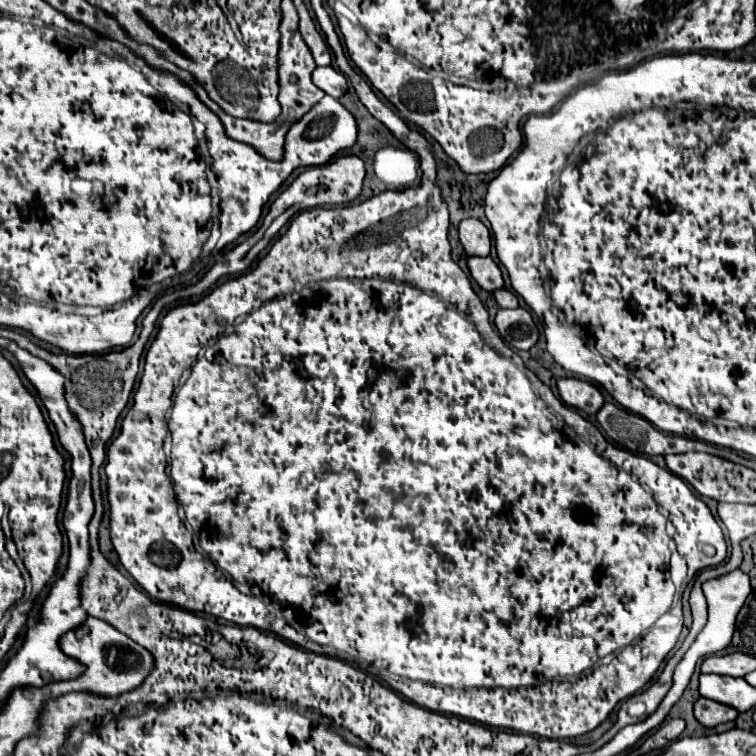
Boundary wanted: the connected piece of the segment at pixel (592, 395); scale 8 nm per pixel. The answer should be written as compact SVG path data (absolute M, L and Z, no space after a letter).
M558 379L558 395L564 405L580 409L586 415L596 415L604 405L602 393L592 383L580 379Z

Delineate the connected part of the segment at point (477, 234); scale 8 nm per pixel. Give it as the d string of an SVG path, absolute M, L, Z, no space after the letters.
M478 219L460 221L458 237L466 255L490 255L490 231Z

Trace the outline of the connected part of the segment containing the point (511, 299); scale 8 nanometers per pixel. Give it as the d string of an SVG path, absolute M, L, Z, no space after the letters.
M496 289L494 293L494 299L500 307L518 307L518 299L512 291L506 291L506 289Z

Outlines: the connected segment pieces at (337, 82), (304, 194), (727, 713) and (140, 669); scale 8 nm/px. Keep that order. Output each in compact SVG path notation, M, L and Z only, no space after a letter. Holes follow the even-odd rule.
M316 67L312 71L312 81L316 83L316 87L320 87L326 95L334 99L340 99L348 89L346 77L338 73L334 67Z
M338 155L334 161L326 163L326 165L318 165L318 167L310 167L304 173L300 173L296 177L296 181L290 183L288 189L284 189L280 193L280 197L272 203L270 213L264 219L264 231L268 229L268 225L272 223L270 217L274 213L274 209L290 209L292 205L300 205L300 211L308 209L308 207L318 207L318 205L342 205L342 203L350 203L352 199L356 199L362 191L362 181L364 181L364 161L356 155ZM334 163L334 169L332 169Z
M700 697L694 703L694 717L704 727L716 727L720 723L734 721L738 717L738 711L732 709L732 707L728 707L728 705L722 705L722 703L716 703L716 701L710 701L710 699Z
M88 617L80 627L64 633L58 643L64 655L84 665L84 673L72 679L72 691L90 691L96 695L116 697L124 691L136 689L154 669L154 659L146 649L136 645L124 633L116 631L112 625L94 617Z

